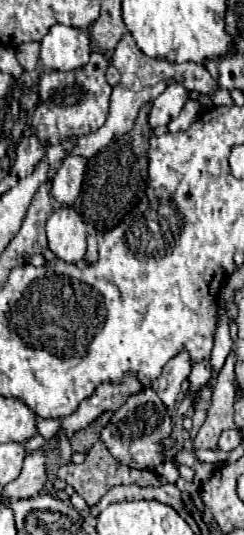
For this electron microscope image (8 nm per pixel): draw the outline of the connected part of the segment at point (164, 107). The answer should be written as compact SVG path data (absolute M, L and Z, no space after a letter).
M170 84L158 98L154 98L152 102L152 110L148 116L148 124L150 128L158 128L158 126L166 126L172 118L178 116L178 112L182 110L186 102L186 90L180 84Z

